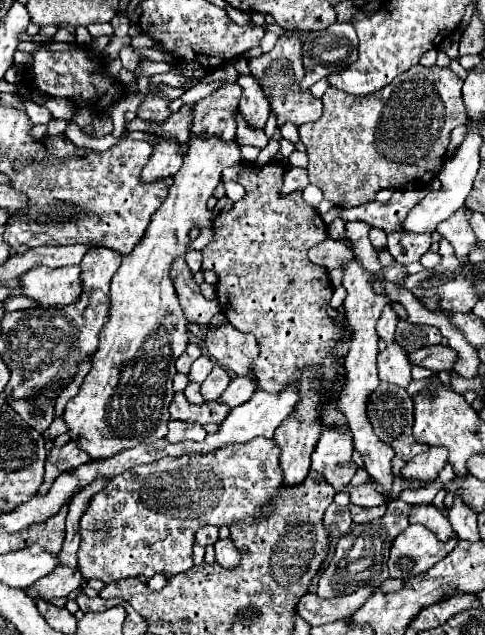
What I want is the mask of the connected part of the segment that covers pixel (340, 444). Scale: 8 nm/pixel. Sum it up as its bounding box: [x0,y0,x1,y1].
[311,427,357,491]

